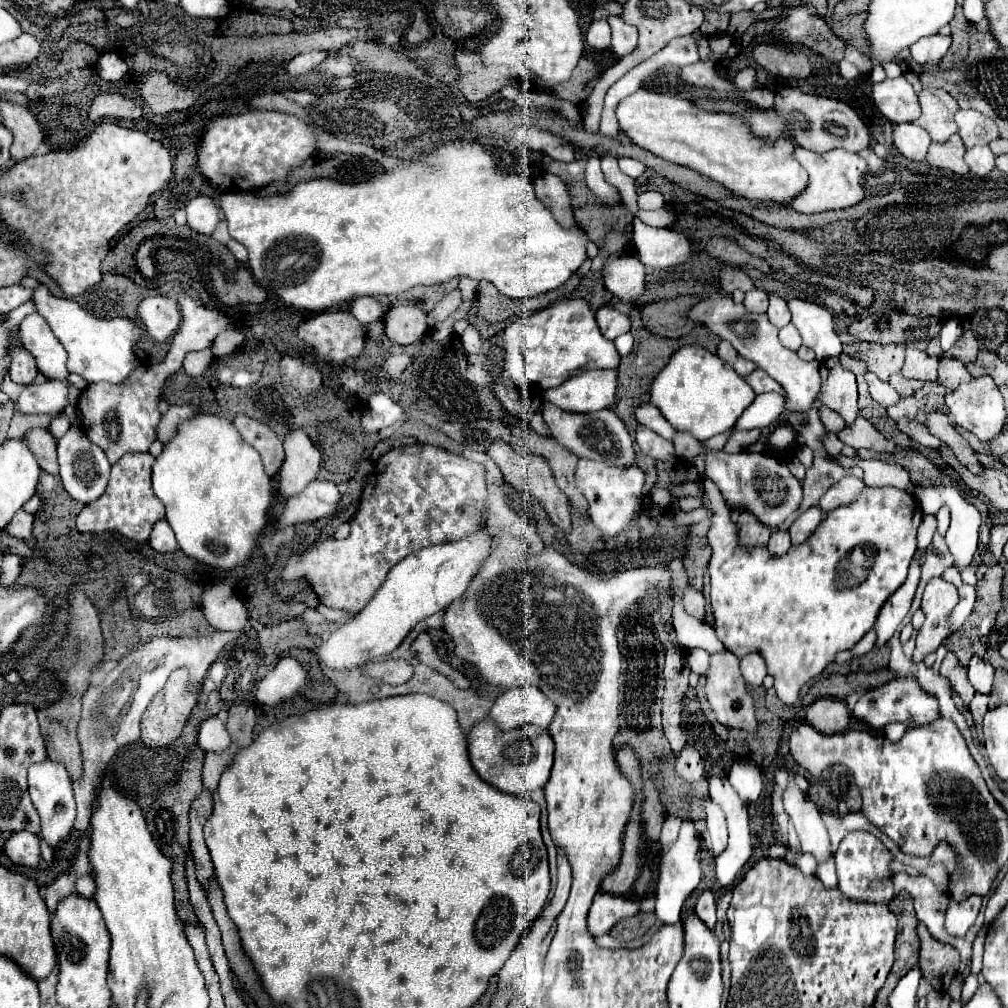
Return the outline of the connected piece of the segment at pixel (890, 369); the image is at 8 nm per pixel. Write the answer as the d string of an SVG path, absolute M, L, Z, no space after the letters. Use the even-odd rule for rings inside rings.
M851 344L847 346L847 354L863 360L869 372L877 374L881 380L889 380L891 374L899 372L905 358L903 344Z

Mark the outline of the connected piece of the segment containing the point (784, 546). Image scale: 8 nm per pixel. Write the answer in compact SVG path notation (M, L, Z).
M775 530L771 534L771 540L769 540L769 550L775 552L777 556L785 554L791 546L791 538L789 538L789 532L787 530Z

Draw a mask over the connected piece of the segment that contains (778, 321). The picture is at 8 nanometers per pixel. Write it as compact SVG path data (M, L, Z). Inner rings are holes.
M767 292L767 296L769 296L769 310L767 310L769 320L779 328L787 326L791 322L791 312L787 308L787 302L779 298L775 292Z

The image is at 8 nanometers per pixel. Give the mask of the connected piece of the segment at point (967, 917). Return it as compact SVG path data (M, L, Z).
M969 896L963 902L951 900L949 916L945 916L945 922L953 936L963 936L971 928L971 924L975 922L975 918L979 914L981 902L983 902L981 896Z

